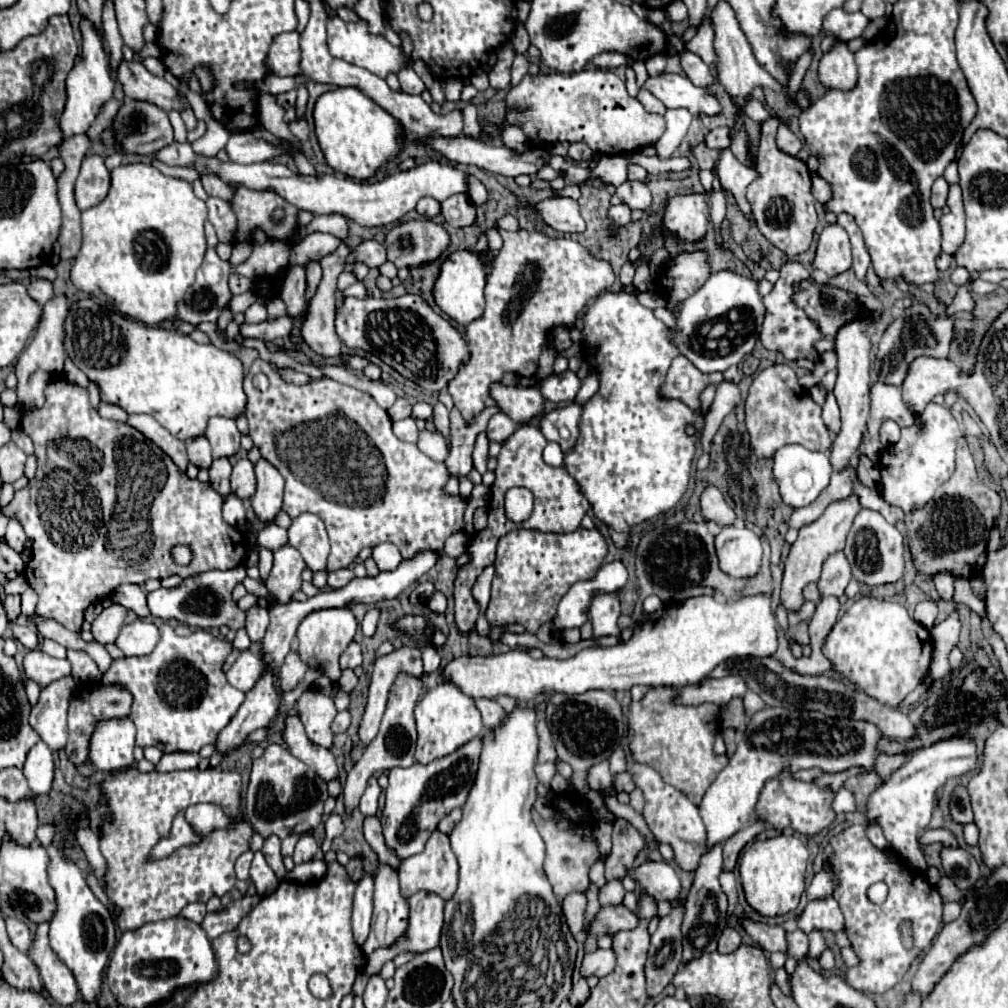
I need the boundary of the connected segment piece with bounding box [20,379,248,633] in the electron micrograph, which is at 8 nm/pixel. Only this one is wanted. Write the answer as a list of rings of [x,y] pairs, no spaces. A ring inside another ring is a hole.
[[[58,379],[58,381],[52,381],[48,387],[46,387],[46,403],[36,409],[36,411],[30,411],[22,423],[20,423],[20,429],[34,441],[34,453],[38,457],[38,471],[36,471],[36,487],[38,487],[38,493],[36,493],[36,499],[34,499],[34,505],[36,505],[36,519],[30,521],[22,521],[24,525],[24,531],[28,533],[30,541],[32,541],[32,559],[26,567],[26,577],[32,585],[32,589],[38,593],[40,601],[38,601],[38,607],[36,607],[36,615],[42,615],[42,617],[52,617],[56,619],[58,623],[62,623],[64,627],[80,633],[80,625],[84,621],[84,611],[88,605],[92,605],[96,599],[102,601],[104,597],[108,597],[114,589],[118,589],[122,583],[134,583],[134,585],[144,585],[146,579],[166,579],[170,577],[172,573],[180,575],[180,577],[190,577],[190,575],[198,575],[202,571],[212,571],[212,569],[220,569],[220,571],[226,571],[226,569],[234,569],[240,565],[240,561],[246,559],[248,555],[248,539],[232,525],[228,525],[224,519],[222,519],[222,495],[218,495],[218,491],[214,491],[212,483],[202,483],[198,479],[190,479],[186,473],[182,473],[170,457],[164,455],[164,451],[154,445],[152,441],[144,439],[142,433],[138,433],[136,429],[132,429],[130,425],[126,423],[118,423],[118,421],[110,421],[110,419],[102,419],[88,403],[88,391],[66,381],[66,379]],[[176,543],[186,543],[192,547],[194,551],[194,559],[192,559],[192,565],[188,567],[178,567],[172,557],[170,557],[170,547],[176,545]]]

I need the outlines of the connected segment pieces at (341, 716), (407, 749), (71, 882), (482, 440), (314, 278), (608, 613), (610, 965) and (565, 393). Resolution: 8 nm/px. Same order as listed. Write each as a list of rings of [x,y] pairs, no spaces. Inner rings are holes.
[[[344,709],[344,711],[340,711],[340,713],[336,715],[332,729],[334,729],[336,733],[344,733],[344,731],[350,727],[350,721],[352,721],[352,717],[350,717],[350,711],[348,711],[348,709]]]
[[[400,675],[390,691],[390,701],[388,701],[388,709],[382,717],[382,725],[380,725],[380,731],[376,735],[376,739],[366,747],[362,759],[352,767],[352,771],[348,773],[346,777],[346,783],[344,783],[344,789],[342,789],[342,797],[344,797],[344,809],[346,809],[346,815],[350,815],[364,789],[366,789],[366,781],[378,773],[378,771],[390,771],[392,767],[410,767],[414,765],[414,745],[416,745],[416,725],[414,725],[414,717],[412,717],[412,711],[414,711],[414,703],[420,695],[420,689],[422,689],[422,681],[416,679],[416,677],[406,677],[406,675]]]
[[[42,823],[36,829],[36,837],[50,857],[48,879],[56,893],[56,913],[54,913],[54,919],[50,921],[48,937],[50,937],[50,945],[54,953],[72,969],[78,981],[82,999],[94,1001],[100,993],[102,971],[116,945],[116,925],[108,907],[100,903],[90,891],[82,869],[70,857],[66,857],[60,847],[56,847],[54,835],[56,835],[54,823]]]
[[[480,433],[476,439],[476,447],[474,447],[474,469],[484,475],[486,473],[486,465],[488,465],[488,437],[486,433]]]
[[[308,263],[306,265],[306,275],[308,275],[308,289],[306,289],[306,297],[310,299],[320,283],[320,277],[322,277],[322,271],[320,271],[320,265],[318,263]]]
[[[618,591],[600,593],[592,599],[590,621],[592,621],[596,637],[600,637],[600,635],[620,635],[620,629],[616,625],[618,617],[620,617]]]
[[[596,949],[592,953],[586,953],[582,959],[582,967],[580,967],[580,975],[582,977],[604,977],[614,969],[614,951],[612,949]]]
[[[564,371],[558,375],[550,375],[542,379],[542,383],[536,385],[546,401],[552,403],[570,403],[574,401],[578,389],[580,389],[580,379],[572,371]]]

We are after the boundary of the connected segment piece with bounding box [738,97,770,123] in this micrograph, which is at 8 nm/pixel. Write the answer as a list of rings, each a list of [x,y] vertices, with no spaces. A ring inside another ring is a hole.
[[[746,99],[746,103],[742,105],[742,107],[738,107],[740,109],[740,113],[742,115],[746,115],[746,117],[750,117],[750,119],[754,119],[754,121],[758,121],[758,123],[762,123],[762,121],[766,121],[770,115],[768,115],[768,111],[762,107],[762,103],[760,101],[756,101],[756,99]]]

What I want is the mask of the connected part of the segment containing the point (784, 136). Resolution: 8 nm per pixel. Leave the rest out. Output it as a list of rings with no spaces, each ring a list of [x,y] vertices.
[[[780,125],[780,127],[778,127],[776,141],[780,141],[778,147],[780,147],[784,153],[788,153],[788,155],[798,155],[798,151],[804,147],[804,143],[790,131],[788,125]]]

